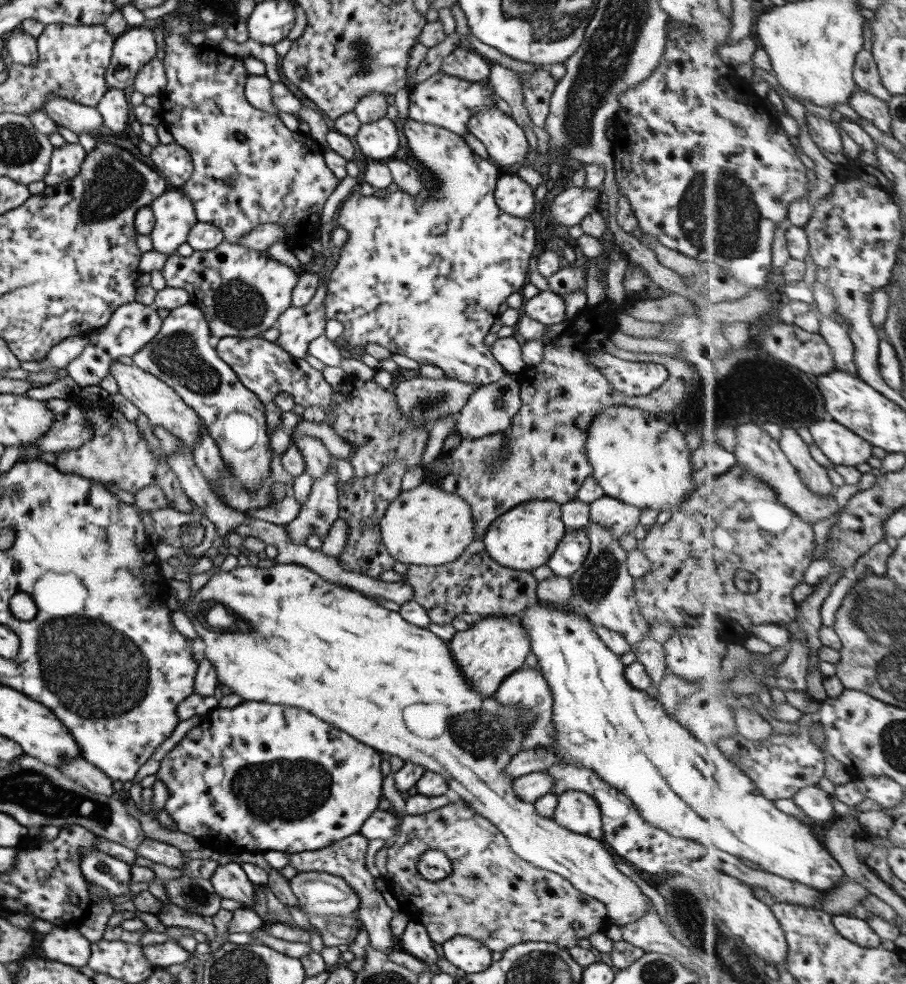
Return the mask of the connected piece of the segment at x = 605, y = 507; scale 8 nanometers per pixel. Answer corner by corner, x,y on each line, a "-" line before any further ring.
602,495
589,504
589,522
604,525
616,539
634,532
640,515
638,507
611,496

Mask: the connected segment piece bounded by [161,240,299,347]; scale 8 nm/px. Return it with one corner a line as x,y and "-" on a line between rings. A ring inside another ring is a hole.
226,240
218,247
208,251
193,251
188,257
170,255
161,269
166,287
180,288
188,292
189,303
201,308
208,322
210,344
215,347
218,341
226,336
238,338
260,337
277,324
278,317
291,305
291,294
299,280
290,266
281,264
271,258
266,251
250,249
240,244
231,244

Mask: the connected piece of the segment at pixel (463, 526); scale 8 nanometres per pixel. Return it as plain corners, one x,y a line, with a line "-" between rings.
423,482
412,490
401,491
400,495
388,505
384,516
380,519
382,542
386,550
396,562
408,565
438,566
455,561
474,541
474,518
472,508
466,500
456,494
444,492
430,482

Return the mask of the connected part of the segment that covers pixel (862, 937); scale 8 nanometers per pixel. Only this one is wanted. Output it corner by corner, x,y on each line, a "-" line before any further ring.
852,914
834,915
833,919
838,930
850,940
870,948
882,946
882,937
872,928
870,921

